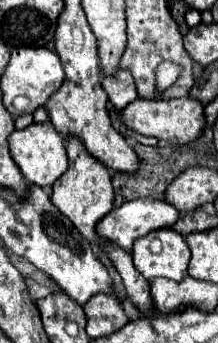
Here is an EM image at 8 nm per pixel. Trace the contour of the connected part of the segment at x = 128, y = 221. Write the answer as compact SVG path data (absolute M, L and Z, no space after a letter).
M136 199L136 201L122 203L120 207L112 209L106 217L102 217L100 223L98 223L98 227L96 227L96 235L98 235L100 239L104 239L104 241L116 243L116 245L122 247L124 251L130 251L134 239L144 237L144 235L148 235L150 231L156 231L156 229L172 227L178 217L180 217L180 213L176 215L176 209L174 209L170 203L166 203L166 201Z

